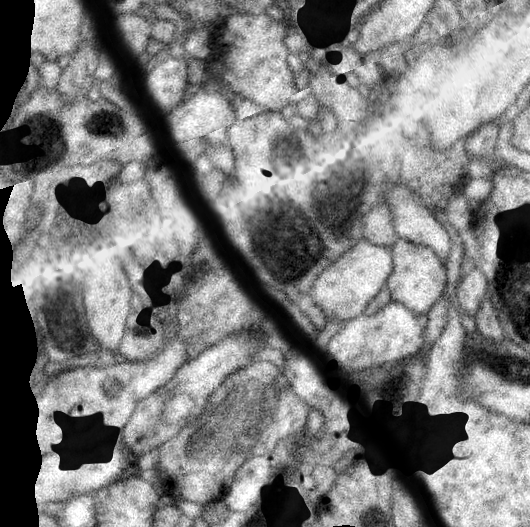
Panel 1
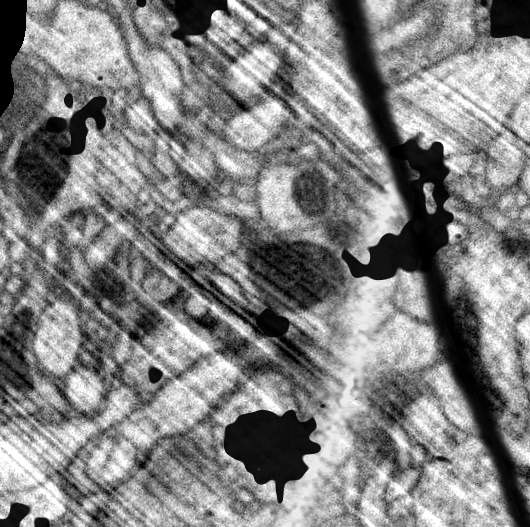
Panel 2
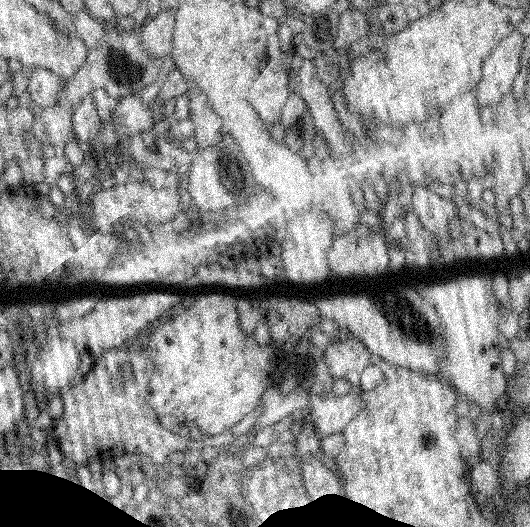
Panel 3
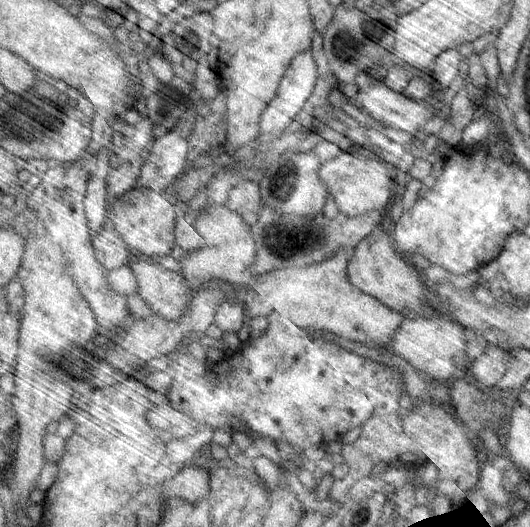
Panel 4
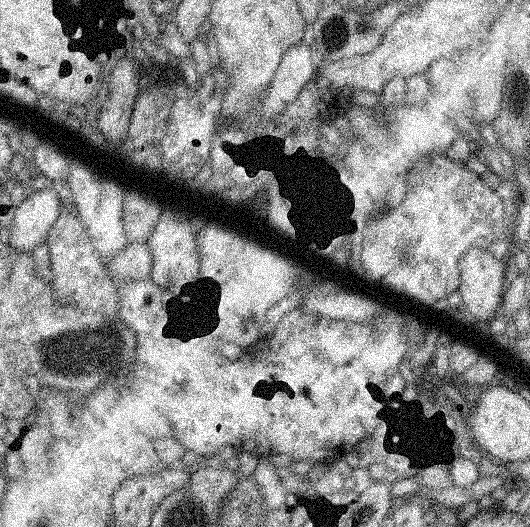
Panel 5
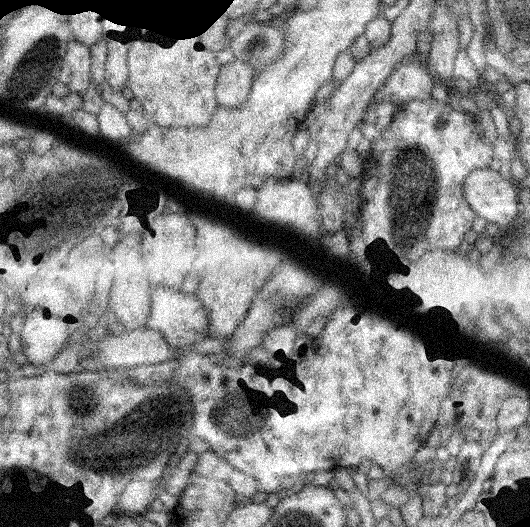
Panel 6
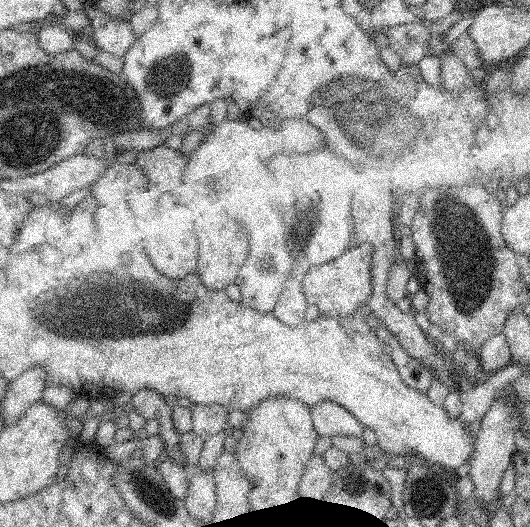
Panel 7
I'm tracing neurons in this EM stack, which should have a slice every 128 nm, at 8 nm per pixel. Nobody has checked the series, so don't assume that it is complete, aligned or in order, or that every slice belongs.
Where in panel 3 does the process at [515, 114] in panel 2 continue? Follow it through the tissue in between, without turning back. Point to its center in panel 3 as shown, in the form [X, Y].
[500, 71]

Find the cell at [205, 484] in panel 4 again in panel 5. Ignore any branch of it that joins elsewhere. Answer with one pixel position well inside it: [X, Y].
[136, 500]

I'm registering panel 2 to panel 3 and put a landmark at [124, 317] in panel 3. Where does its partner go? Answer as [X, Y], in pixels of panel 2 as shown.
[179, 408]

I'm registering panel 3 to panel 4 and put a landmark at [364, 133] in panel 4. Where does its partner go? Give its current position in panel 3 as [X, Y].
[125, 155]

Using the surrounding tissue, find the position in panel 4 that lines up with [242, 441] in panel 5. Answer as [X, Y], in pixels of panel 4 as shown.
[243, 435]

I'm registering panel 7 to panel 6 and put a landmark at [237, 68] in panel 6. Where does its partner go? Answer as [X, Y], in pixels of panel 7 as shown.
[333, 424]

